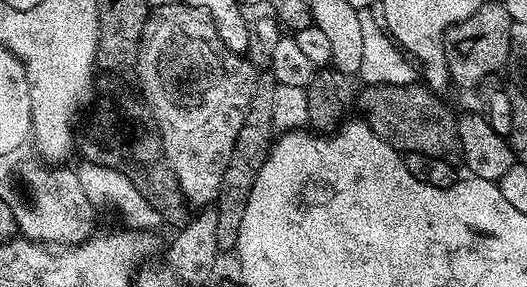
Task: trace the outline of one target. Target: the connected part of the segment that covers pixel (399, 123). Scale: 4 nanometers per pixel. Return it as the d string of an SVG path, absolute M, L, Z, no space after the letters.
M411 83L409 85L369 85L361 88L360 109L362 120L380 136L386 143L400 150L401 154L421 153L422 155L434 155L438 159L446 159L453 163L461 160L460 136L458 135L458 117L448 110L444 101L439 101L437 94L423 83Z

